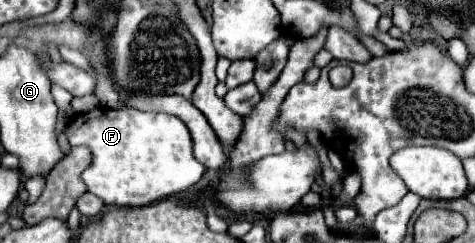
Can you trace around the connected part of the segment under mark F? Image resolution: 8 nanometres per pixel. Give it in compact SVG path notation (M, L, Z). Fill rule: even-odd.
M96 108L86 114L76 114L66 126L66 136L70 146L88 146L92 150L92 164L82 172L82 180L90 194L96 194L108 206L146 206L176 192L188 190L196 184L204 166L192 154L192 138L186 124L170 114L154 114L154 112L138 112L134 108L110 110Z

